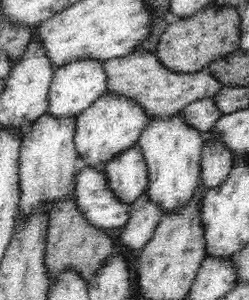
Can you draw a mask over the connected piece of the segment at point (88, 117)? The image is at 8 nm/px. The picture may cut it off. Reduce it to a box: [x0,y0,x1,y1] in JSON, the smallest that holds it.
[75,89,149,169]

